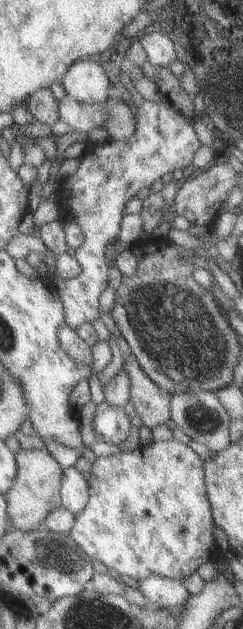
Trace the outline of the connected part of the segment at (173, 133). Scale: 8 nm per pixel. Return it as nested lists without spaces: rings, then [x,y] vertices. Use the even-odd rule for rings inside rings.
[[[136,89],[130,92],[137,106],[134,133],[125,140],[107,140],[95,145],[91,151],[79,157],[79,167],[73,175],[56,180],[56,195],[59,203],[67,206],[71,215],[69,224],[81,229],[83,244],[75,249],[75,260],[80,267],[76,277],[53,278],[61,305],[65,325],[73,330],[82,322],[97,320],[98,298],[107,286],[105,250],[107,243],[116,240],[121,219],[125,217],[123,205],[142,188],[175,169],[182,170],[192,163],[200,142],[185,115],[171,108],[169,102],[152,102],[143,99]]]

